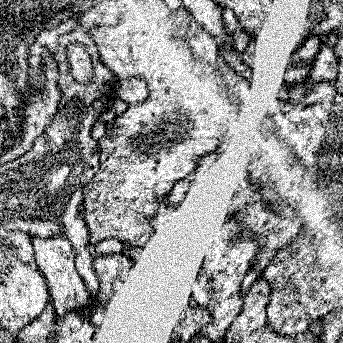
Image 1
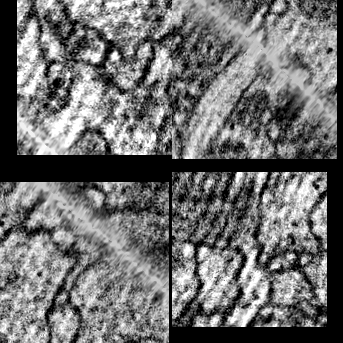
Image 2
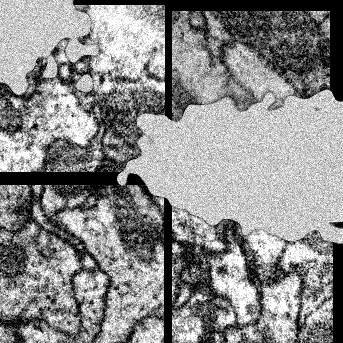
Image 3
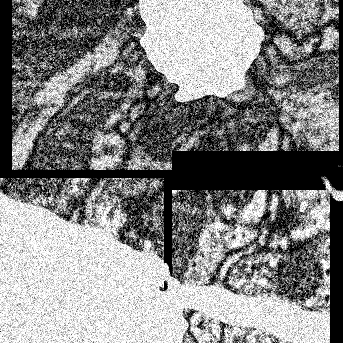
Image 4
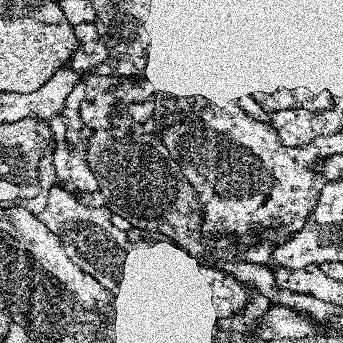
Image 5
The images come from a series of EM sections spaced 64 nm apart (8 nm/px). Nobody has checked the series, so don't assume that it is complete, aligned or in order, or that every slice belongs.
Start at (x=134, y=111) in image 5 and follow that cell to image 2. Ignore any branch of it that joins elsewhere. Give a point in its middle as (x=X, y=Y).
(x=148, y=201)

